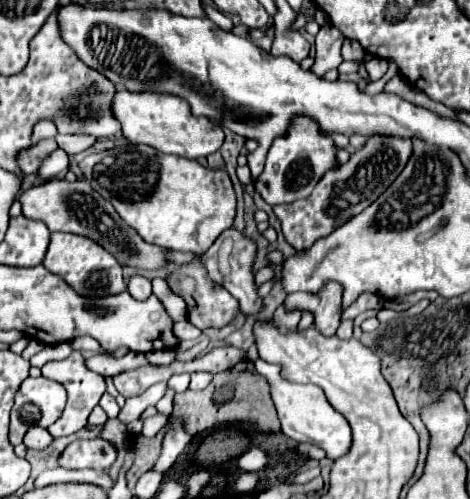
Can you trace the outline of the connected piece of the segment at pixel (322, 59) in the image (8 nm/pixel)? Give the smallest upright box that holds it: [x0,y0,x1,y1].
[311,23,345,75]

